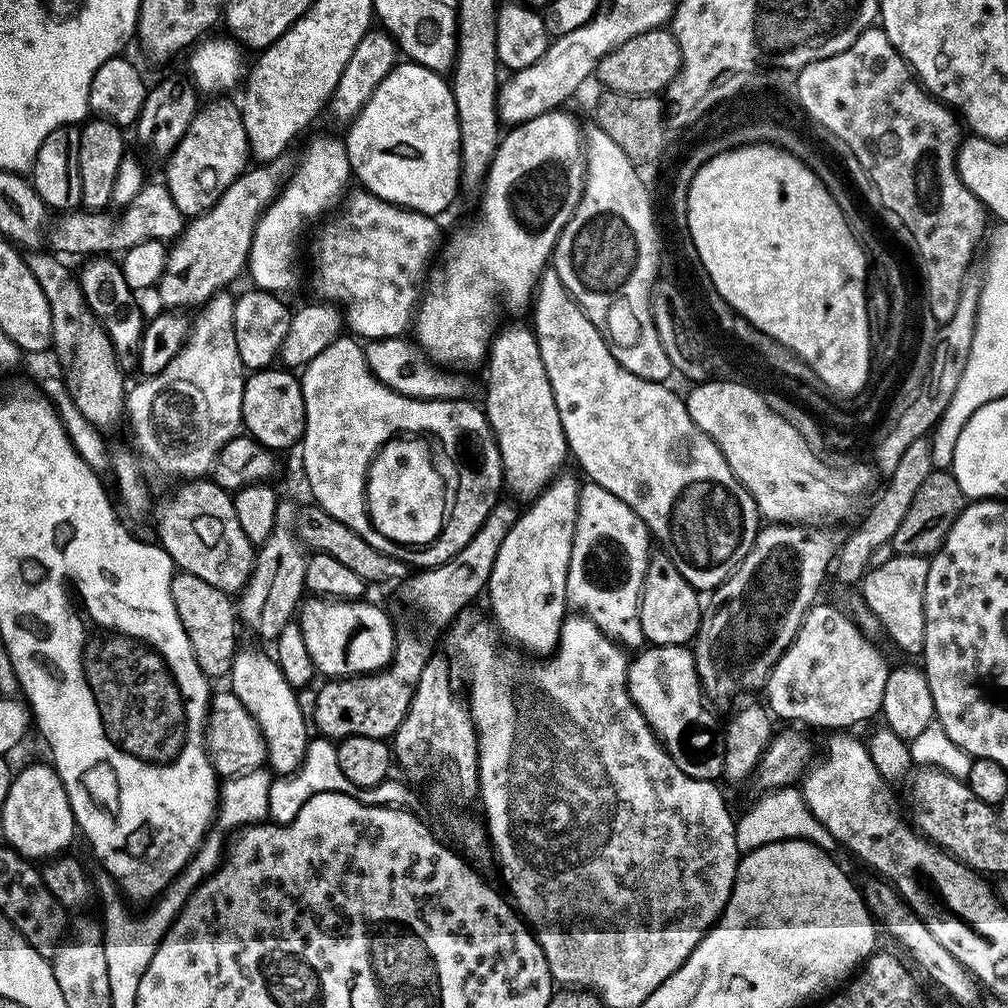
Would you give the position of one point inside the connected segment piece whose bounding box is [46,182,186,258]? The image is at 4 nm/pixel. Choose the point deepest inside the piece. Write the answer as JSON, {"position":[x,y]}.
{"position":[152,215]}

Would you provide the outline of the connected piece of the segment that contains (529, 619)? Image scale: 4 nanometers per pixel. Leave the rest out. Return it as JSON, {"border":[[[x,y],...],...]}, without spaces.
{"border":[[[553,479],[552,483],[535,497],[532,503],[536,504],[530,505],[528,512],[519,513],[516,524],[506,534],[505,541],[498,550],[498,558],[494,560],[494,570],[490,574],[486,589],[488,604],[492,607],[490,616],[499,635],[505,641],[519,646],[525,653],[535,654],[540,658],[555,652],[556,645],[560,642],[560,626],[566,619],[566,611],[564,612],[568,604],[566,582],[572,553],[572,539],[576,529],[576,511],[580,501],[577,481],[560,479]]]}

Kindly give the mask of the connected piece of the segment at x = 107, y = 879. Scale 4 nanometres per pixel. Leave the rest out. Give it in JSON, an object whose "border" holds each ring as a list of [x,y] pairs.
{"border":[[[267,767],[259,768],[246,774],[229,776],[219,785],[218,788],[218,807],[216,810],[216,819],[212,822],[212,827],[204,836],[204,842],[196,850],[195,856],[188,861],[188,864],[171,880],[168,887],[164,889],[162,895],[151,905],[152,908],[145,916],[135,916],[128,907],[129,901],[122,895],[122,889],[115,880],[109,875],[103,875],[102,880],[98,882],[98,896],[104,899],[104,916],[102,915],[102,927],[104,929],[104,945],[106,946],[106,966],[110,974],[110,994],[113,1001],[120,1002],[125,1000],[131,1007],[137,1002],[138,982],[142,974],[146,974],[146,966],[150,966],[150,958],[154,958],[154,950],[162,942],[162,938],[170,930],[170,926],[178,918],[178,914],[186,906],[186,902],[194,894],[194,890],[208,876],[213,876],[220,868],[220,863],[224,861],[226,855],[226,840],[224,844],[224,835],[235,833],[241,826],[251,826],[269,819],[267,803],[269,801],[270,786],[274,779],[273,773]]]}

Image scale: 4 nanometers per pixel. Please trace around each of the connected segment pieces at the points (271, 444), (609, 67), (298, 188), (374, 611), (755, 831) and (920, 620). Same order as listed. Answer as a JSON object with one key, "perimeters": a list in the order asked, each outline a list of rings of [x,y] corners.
{"perimeters":[[[[284,368],[257,369],[244,382],[241,423],[245,431],[265,448],[282,452],[303,439],[305,400],[299,377]]],[[[663,27],[638,34],[630,38],[630,42],[622,42],[622,46],[610,50],[610,54],[606,54],[606,58],[598,62],[594,76],[597,81],[600,79],[605,84],[603,87],[610,92],[655,96],[663,93],[679,69],[678,42],[672,37],[671,31]]],[[[316,136],[305,146],[300,161],[299,158],[295,161],[294,171],[287,180],[287,184],[281,189],[280,195],[265,209],[254,230],[246,272],[247,275],[252,275],[252,280],[256,283],[253,285],[259,291],[285,294],[284,292],[290,291],[299,282],[300,268],[296,265],[296,239],[303,234],[308,220],[314,219],[315,216],[323,217],[325,214],[331,213],[345,199],[350,188],[348,180],[352,179],[348,145],[343,139],[335,140],[332,136]]],[[[312,594],[299,605],[302,642],[306,642],[306,650],[321,677],[366,676],[391,664],[398,633],[392,629],[391,618],[378,605],[366,601],[364,598],[338,600]]],[[[799,787],[773,788],[765,791],[761,800],[756,800],[752,808],[745,810],[736,820],[736,851],[747,854],[758,850],[767,844],[777,844],[780,840],[804,840],[807,844],[813,844],[825,850],[837,847],[836,840],[814,818],[814,814],[806,806],[803,791]]],[[[894,555],[889,561],[869,567],[864,573],[863,607],[880,620],[880,628],[898,647],[910,655],[919,657],[924,650],[924,591],[928,573],[927,556]]]]}

